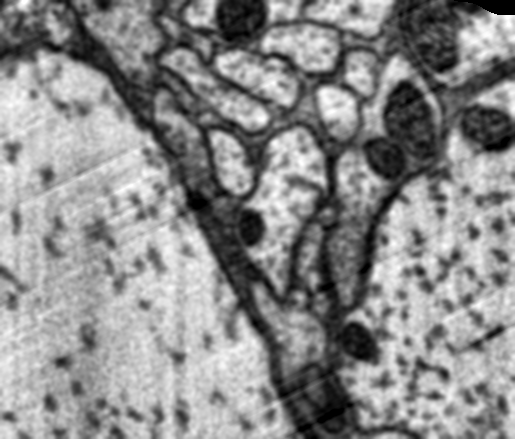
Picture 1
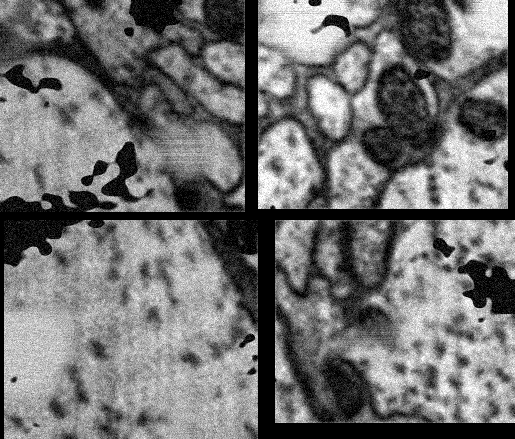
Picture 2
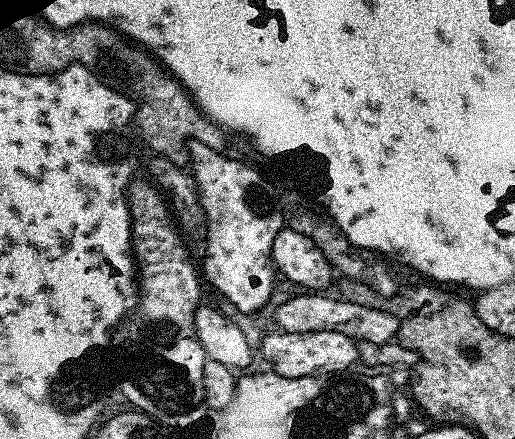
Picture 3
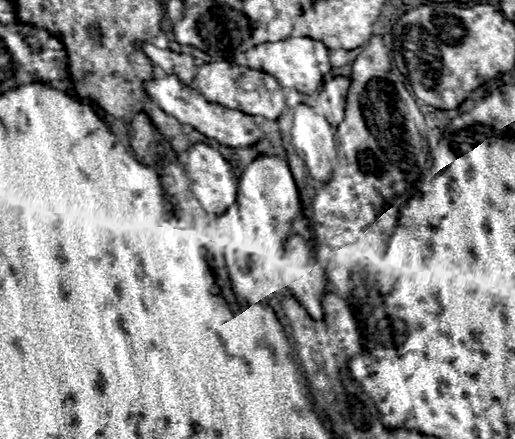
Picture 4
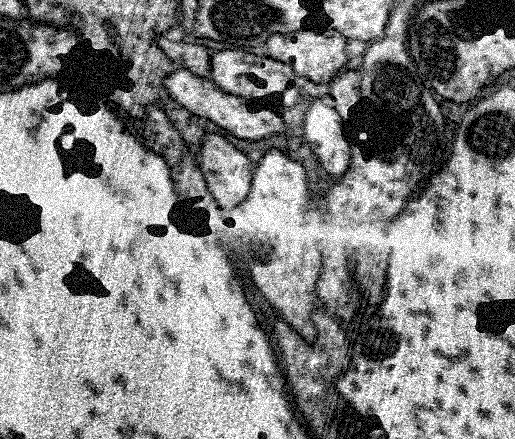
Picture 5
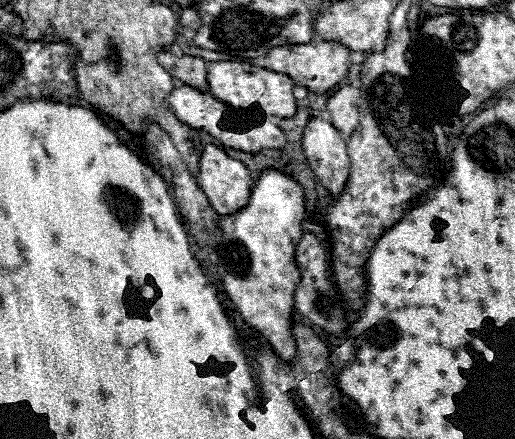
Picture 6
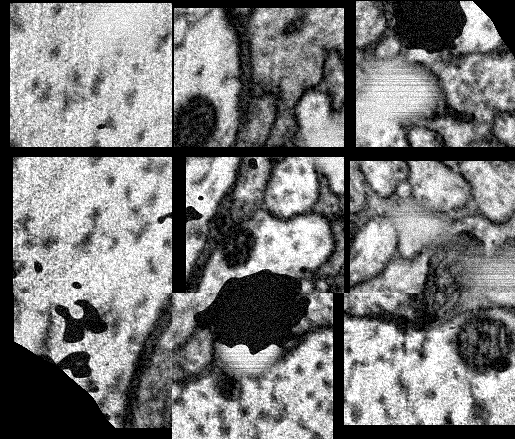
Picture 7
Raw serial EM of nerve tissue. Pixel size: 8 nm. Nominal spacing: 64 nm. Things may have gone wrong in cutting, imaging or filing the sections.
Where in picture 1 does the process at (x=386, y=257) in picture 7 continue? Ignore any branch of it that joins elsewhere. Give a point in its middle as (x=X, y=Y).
(x=338, y=108)

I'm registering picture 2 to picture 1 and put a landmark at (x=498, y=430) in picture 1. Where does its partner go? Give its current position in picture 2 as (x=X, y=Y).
(x=514, y=413)

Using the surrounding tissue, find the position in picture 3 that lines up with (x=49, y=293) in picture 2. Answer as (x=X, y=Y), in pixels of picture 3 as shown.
(x=424, y=70)

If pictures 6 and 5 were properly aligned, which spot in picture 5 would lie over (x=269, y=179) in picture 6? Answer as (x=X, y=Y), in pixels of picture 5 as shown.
(x=271, y=170)

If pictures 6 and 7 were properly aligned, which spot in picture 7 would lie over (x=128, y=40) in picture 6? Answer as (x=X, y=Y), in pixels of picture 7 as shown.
(x=325, y=15)

